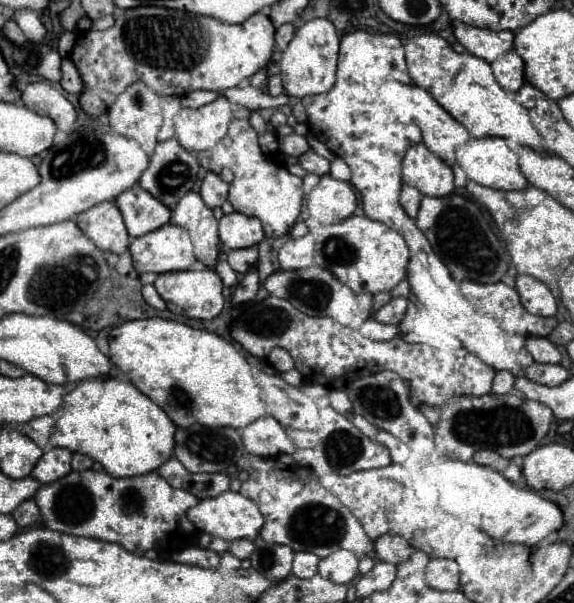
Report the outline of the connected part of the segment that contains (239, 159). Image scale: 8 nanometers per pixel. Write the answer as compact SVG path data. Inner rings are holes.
M234 120L228 134L210 150L210 160L234 172L228 200L236 212L260 218L268 238L280 238L290 232L302 210L302 178L290 174L284 166L268 160L256 140L256 132L248 120Z

